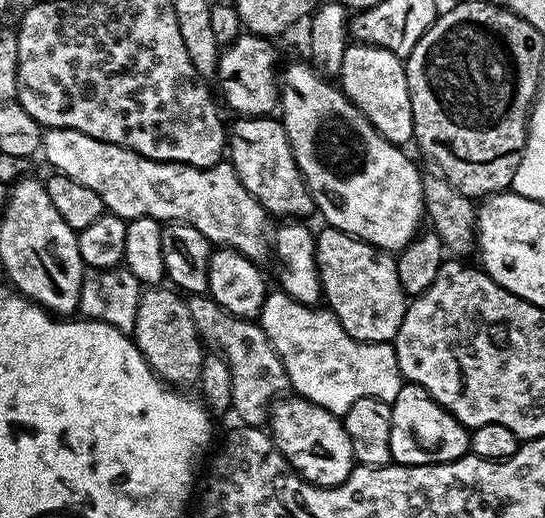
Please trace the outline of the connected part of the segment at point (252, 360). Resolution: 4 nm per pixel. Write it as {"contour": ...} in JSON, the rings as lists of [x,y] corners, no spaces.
{"contour":[[[207,294],[189,295],[187,301],[190,318],[194,320],[201,341],[224,356],[230,366],[231,411],[236,412],[240,419],[237,421],[244,426],[263,425],[269,419],[270,405],[290,388],[288,375],[270,338],[266,338],[255,319],[243,320],[241,316],[230,314]]]}

